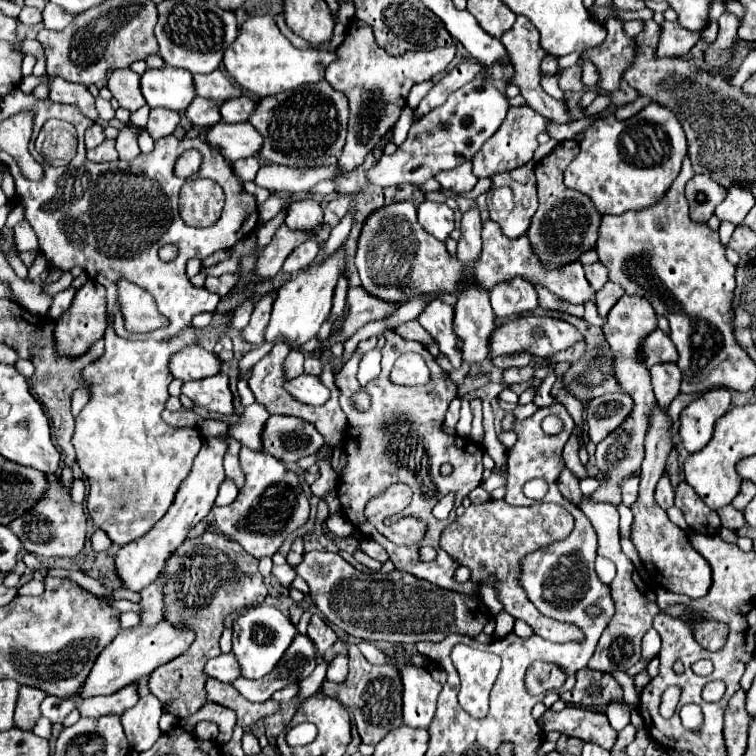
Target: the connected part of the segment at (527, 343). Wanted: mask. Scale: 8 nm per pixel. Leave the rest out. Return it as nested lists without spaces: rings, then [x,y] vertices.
[[[519,317],[519,319],[511,319],[505,325],[501,325],[497,331],[491,333],[489,345],[491,345],[491,353],[493,357],[503,355],[503,353],[519,353],[519,351],[527,351],[531,355],[553,355],[557,351],[565,351],[569,347],[573,347],[575,343],[583,341],[583,335],[567,321],[561,319],[553,319],[553,317]]]

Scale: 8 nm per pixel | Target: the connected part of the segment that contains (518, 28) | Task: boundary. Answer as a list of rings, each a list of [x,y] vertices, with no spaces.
[[[519,15],[517,21],[515,21],[515,25],[513,25],[507,33],[503,33],[501,43],[505,45],[505,49],[507,49],[509,57],[511,57],[511,63],[515,65],[515,79],[513,79],[511,83],[515,83],[515,85],[521,89],[521,95],[525,97],[527,105],[533,107],[537,113],[541,113],[541,115],[547,117],[547,119],[553,119],[553,121],[557,121],[557,123],[567,123],[567,121],[569,121],[569,115],[567,115],[565,103],[559,101],[559,99],[555,99],[555,97],[549,97],[549,95],[543,91],[543,87],[541,87],[539,71],[541,71],[541,61],[545,59],[547,53],[545,53],[545,51],[541,49],[541,45],[539,45],[539,31],[537,31],[537,27],[535,27],[527,17]]]

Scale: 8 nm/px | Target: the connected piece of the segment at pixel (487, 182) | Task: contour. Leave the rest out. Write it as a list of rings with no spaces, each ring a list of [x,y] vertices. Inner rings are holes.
[[[479,179],[477,185],[473,187],[473,191],[471,193],[461,193],[461,197],[465,197],[465,199],[477,199],[481,193],[487,193],[489,189],[491,189],[491,179]]]

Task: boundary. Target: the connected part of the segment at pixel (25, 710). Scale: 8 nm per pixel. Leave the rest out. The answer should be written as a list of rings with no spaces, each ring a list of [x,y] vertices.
[[[19,687],[19,697],[17,697],[17,707],[15,707],[15,725],[31,731],[35,721],[39,719],[41,711],[39,705],[45,699],[45,691],[39,691],[35,687]]]

